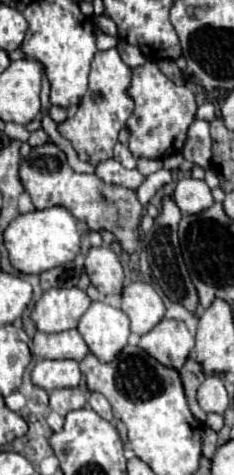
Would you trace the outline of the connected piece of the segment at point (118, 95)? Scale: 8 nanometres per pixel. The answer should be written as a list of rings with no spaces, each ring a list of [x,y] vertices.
[[[118,49],[96,51],[92,61],[92,71],[90,71],[90,87],[82,97],[78,111],[74,113],[74,117],[68,117],[66,121],[58,123],[60,135],[72,141],[82,161],[96,165],[98,161],[112,157],[112,149],[118,143],[118,133],[120,129],[124,129],[126,119],[134,109],[134,103],[130,101],[130,97],[126,97],[126,89],[130,85],[128,71],[130,67],[120,59]]]

